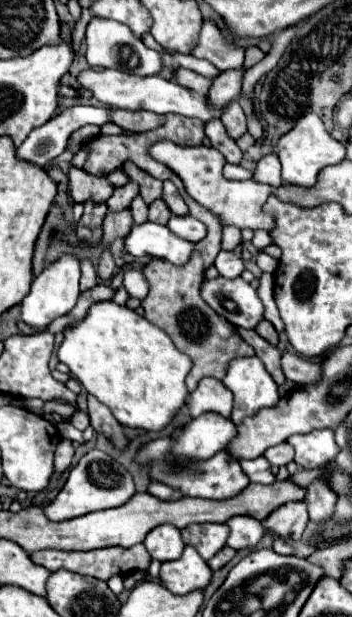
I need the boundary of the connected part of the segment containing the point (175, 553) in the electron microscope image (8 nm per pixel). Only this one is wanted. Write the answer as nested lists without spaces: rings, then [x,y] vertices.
[[[159,525],[151,529],[143,543],[149,555],[161,563],[179,559],[185,547],[185,543],[181,541],[181,531],[175,525]]]

